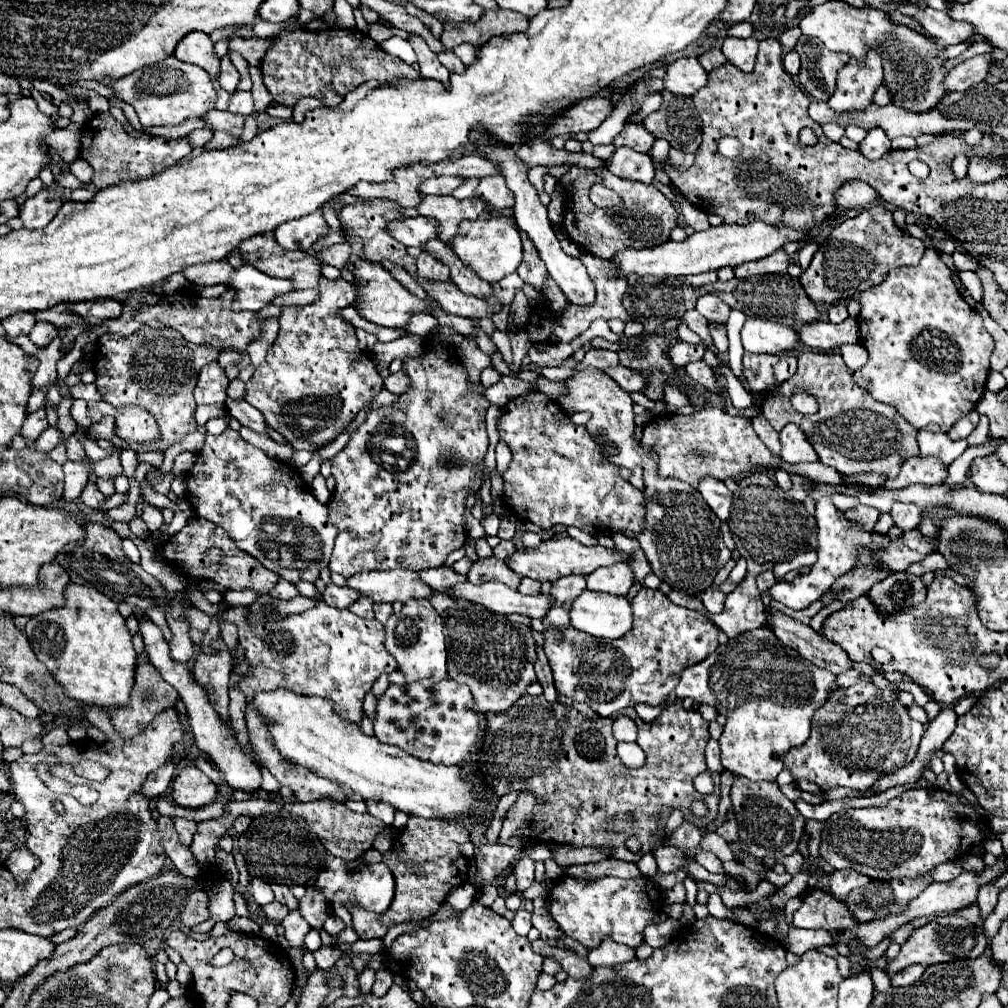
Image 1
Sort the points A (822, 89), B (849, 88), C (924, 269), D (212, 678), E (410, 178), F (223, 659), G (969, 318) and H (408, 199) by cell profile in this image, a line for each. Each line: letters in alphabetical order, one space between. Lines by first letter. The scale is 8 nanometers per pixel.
A
B
C G
D F
E H

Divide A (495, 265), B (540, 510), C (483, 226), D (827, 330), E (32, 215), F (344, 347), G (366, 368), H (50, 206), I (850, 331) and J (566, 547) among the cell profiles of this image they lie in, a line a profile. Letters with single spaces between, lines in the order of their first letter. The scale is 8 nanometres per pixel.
A C
B
D I
E H
F G
J

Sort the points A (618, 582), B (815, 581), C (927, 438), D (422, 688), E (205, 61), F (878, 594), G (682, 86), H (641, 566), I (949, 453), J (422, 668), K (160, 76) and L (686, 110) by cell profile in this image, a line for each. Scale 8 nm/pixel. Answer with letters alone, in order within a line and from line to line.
A
B
C I
D
E
F
G
H
J
K
L

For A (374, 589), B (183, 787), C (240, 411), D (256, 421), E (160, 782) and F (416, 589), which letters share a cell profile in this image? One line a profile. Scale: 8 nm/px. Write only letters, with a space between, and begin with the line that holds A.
A F
B
C D
E

